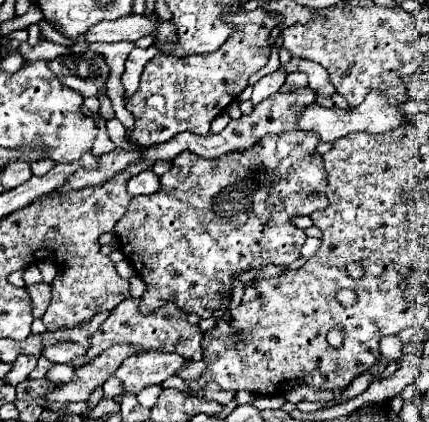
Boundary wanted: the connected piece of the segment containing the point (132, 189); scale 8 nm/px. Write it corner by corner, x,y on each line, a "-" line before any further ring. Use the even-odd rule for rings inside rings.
151,170
139,172
139,174
135,174
135,176
129,178
129,182
127,182
127,192
129,192
131,196
153,194
153,192
157,192
157,180
159,180
159,176
155,176

